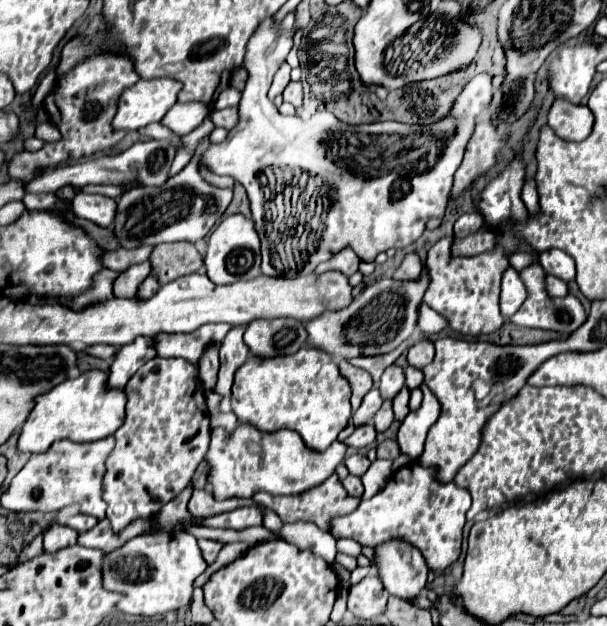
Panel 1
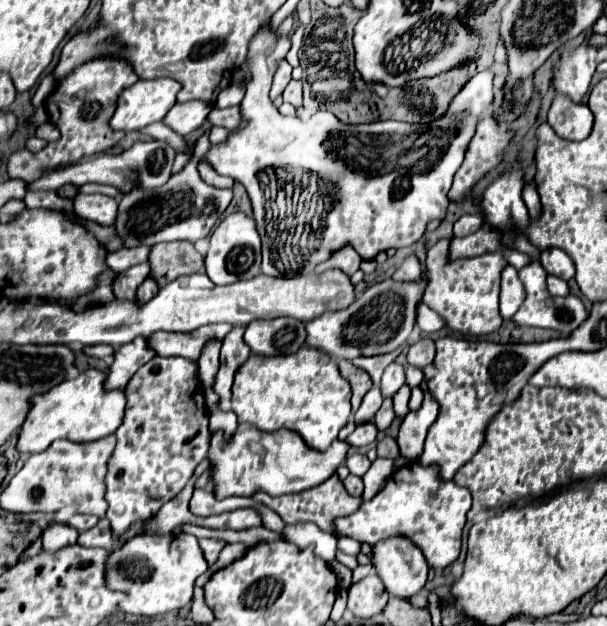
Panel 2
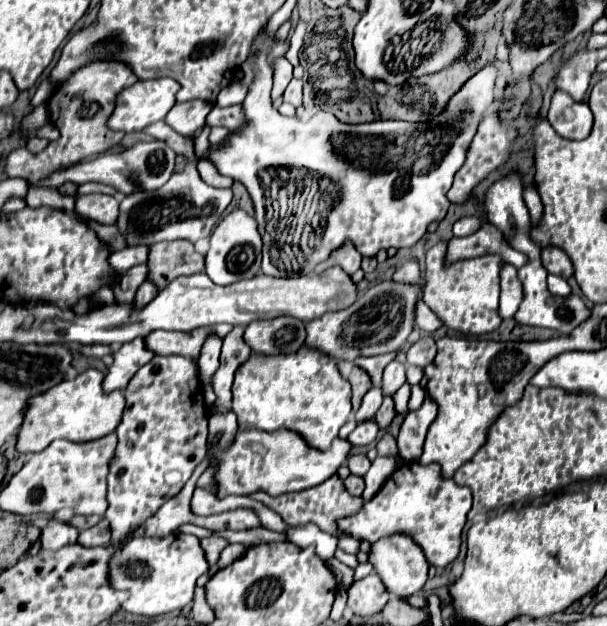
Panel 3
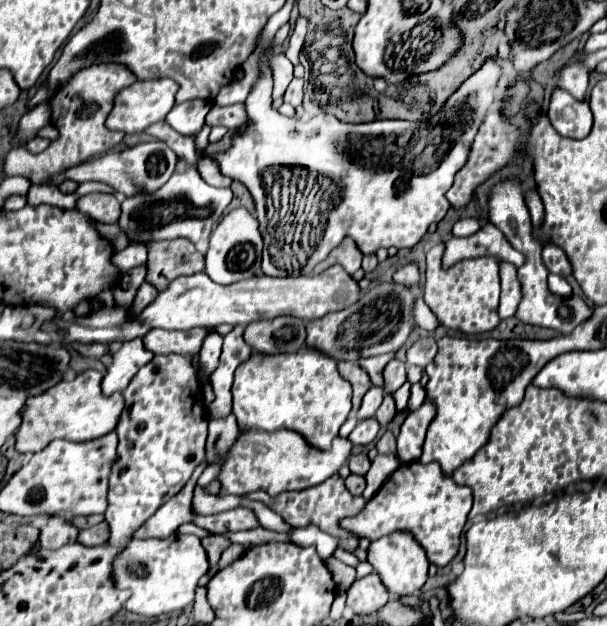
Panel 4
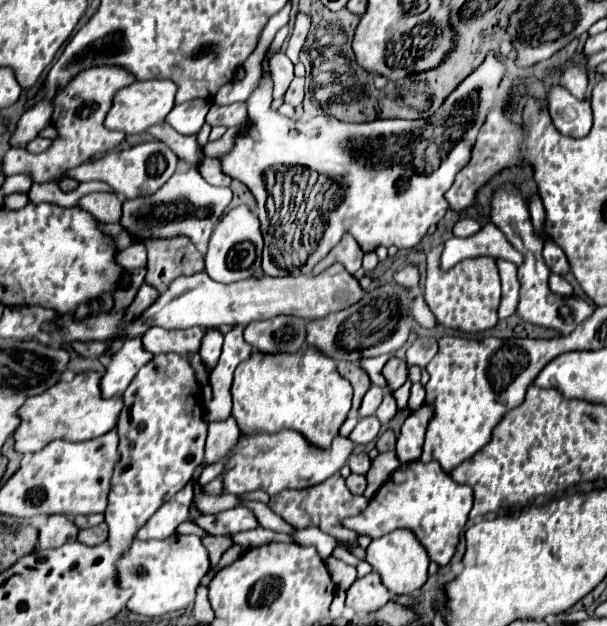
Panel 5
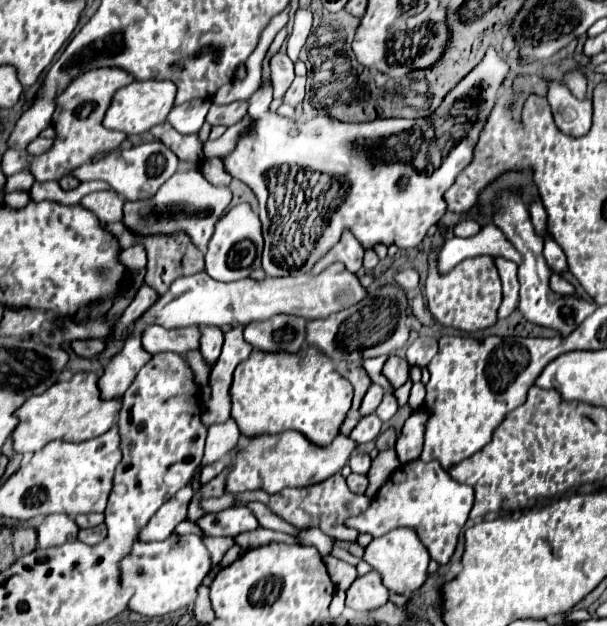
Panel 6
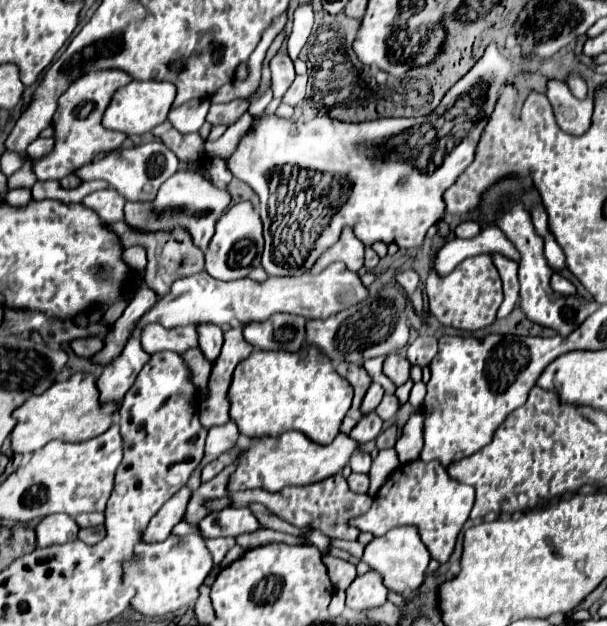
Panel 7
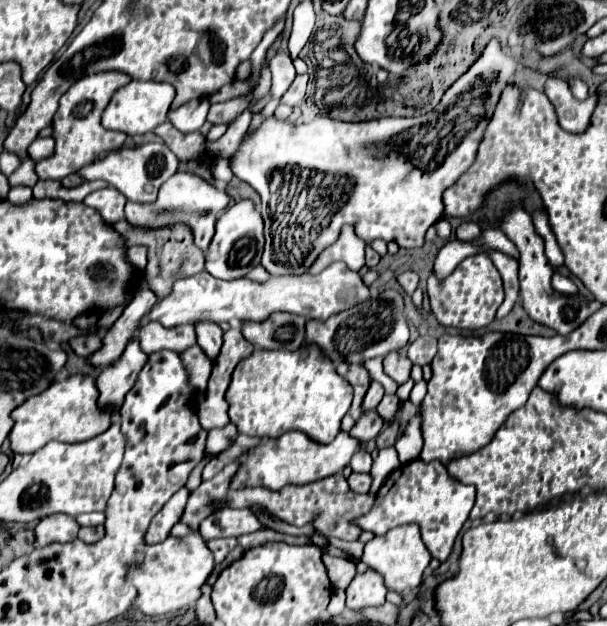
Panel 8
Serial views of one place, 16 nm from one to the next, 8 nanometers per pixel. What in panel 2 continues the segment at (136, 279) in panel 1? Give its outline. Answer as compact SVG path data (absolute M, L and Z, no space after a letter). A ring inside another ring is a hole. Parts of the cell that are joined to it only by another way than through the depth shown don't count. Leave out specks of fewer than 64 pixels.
M136 264L132 268L128 268L124 274L120 274L114 280L114 296L120 300L134 300L138 286L142 284L144 278L148 278L150 274L150 264Z

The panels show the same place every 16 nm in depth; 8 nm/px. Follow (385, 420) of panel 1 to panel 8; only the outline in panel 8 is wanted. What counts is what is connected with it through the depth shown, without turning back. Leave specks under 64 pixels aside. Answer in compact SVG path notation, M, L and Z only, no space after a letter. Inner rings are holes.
M386 394L386 396L382 398L382 402L378 404L376 412L380 414L382 420L388 422L390 418L394 418L394 414L396 414L396 410L398 410L398 404L400 404L400 400L398 400L396 394Z

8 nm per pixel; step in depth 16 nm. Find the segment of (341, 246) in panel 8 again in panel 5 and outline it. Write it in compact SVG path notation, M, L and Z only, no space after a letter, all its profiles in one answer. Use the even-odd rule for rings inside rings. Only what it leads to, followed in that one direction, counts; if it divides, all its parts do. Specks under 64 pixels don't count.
M346 234L346 236L342 238L342 242L340 242L336 248L332 248L330 254L328 254L322 262L316 264L314 274L320 274L324 268L328 268L328 266L332 266L332 264L336 264L336 262L340 262L348 272L356 272L358 268L362 267L363 256L364 253L360 250L358 242L356 242L352 236Z

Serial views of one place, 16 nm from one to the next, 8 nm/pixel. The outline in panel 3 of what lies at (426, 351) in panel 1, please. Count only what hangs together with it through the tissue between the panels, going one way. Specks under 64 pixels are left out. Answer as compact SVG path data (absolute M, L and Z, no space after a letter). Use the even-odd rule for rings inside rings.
M430 336L420 338L416 344L408 348L408 364L414 364L418 368L424 368L426 364L430 364L434 356L436 356L436 342Z

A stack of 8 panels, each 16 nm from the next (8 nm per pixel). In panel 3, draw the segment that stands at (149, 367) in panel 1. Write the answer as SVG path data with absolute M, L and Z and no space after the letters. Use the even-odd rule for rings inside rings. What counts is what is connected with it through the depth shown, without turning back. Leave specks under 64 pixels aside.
M154 356L148 364L144 364L140 368L140 372L136 372L136 376L130 380L128 388L124 390L124 396L126 396L126 410L124 410L124 418L122 418L122 424L118 426L116 430L116 436L118 436L118 446L116 446L116 458L112 458L112 464L110 464L110 472L108 472L108 492L106 492L106 500L108 500L108 510L106 510L106 518L110 520L110 528L112 528L112 540L114 542L120 542L124 544L126 542L126 534L134 528L134 526L140 526L144 524L150 516L154 516L158 512L158 508L168 502L170 498L174 498L182 488L184 484L190 480L194 468L206 458L206 452L208 452L208 408L204 404L204 392L202 392L202 382L198 378L198 366L184 358L184 356Z

